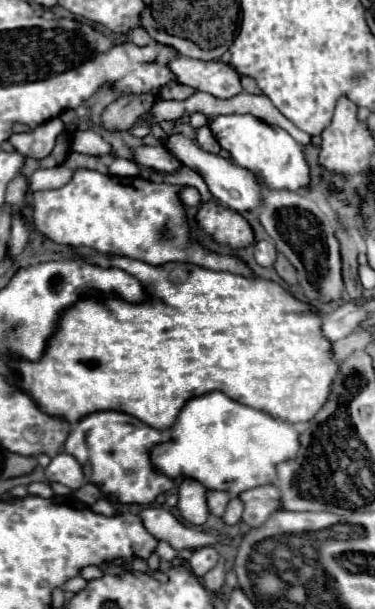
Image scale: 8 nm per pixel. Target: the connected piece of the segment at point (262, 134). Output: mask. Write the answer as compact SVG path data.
M223 114L215 116L207 124L223 150L227 150L233 162L241 168L261 172L261 178L271 190L299 192L309 184L309 166L303 156L303 148L279 126L271 126L253 114Z

